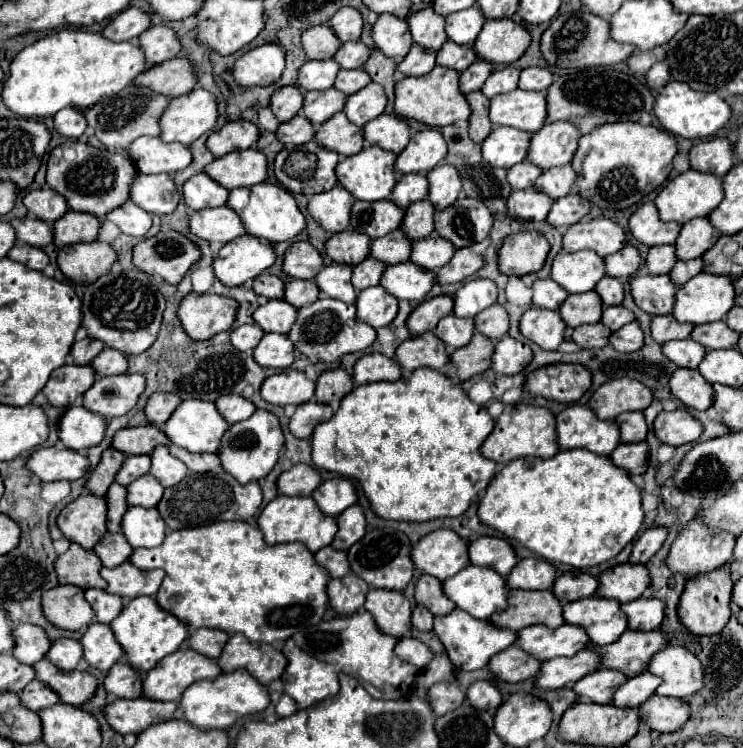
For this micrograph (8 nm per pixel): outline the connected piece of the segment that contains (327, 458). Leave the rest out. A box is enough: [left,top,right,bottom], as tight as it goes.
[312,368,498,522]

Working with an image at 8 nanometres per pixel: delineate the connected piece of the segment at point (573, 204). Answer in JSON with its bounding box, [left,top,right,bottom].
[548,194,590,230]

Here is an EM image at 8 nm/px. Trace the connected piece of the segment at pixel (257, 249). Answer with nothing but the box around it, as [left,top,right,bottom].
[214,234,276,286]

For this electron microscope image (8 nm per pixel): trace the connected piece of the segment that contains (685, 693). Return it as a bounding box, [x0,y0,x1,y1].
[650,646,704,698]

